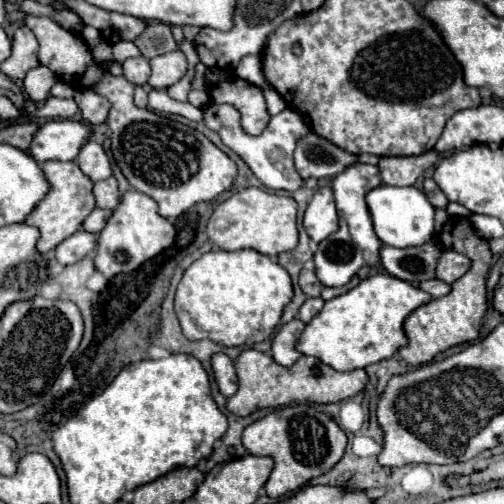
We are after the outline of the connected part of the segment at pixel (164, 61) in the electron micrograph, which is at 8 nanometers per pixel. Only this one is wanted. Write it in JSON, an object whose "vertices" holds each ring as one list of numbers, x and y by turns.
{"vertices":[[180,50,152,58,150,66,152,66,152,74,148,84,158,90,166,90,168,86,176,84,186,74,186,68,188,68,186,56]]}

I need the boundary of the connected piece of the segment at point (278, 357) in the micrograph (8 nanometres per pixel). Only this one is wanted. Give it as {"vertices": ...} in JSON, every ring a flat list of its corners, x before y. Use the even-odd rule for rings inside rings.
{"vertices":[[290,320,288,324,284,324,278,334,274,336,272,340,272,348,270,348,270,354,272,358,280,364,280,366,292,366,298,358,300,358,300,352,296,352,294,344,300,336,300,332,304,330,304,322,302,320]]}

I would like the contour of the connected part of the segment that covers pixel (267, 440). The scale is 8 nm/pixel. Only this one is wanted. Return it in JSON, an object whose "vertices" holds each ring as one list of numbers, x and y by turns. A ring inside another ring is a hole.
{"vertices":[[296,404,274,410,246,426,242,432,242,444,250,454,270,456,274,460,272,474,264,488,270,498,280,498,286,492,296,492,308,480,326,474,342,458,346,434,330,416,316,412,308,404]]}

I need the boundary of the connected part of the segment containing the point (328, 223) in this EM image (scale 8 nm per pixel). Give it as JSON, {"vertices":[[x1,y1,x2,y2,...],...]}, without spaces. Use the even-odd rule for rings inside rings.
{"vertices":[[318,188,306,208,306,232,314,242,322,242,338,228,336,204,332,200,332,188]]}

